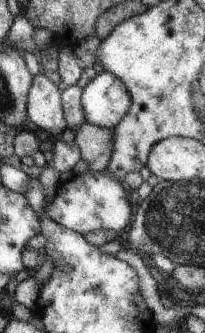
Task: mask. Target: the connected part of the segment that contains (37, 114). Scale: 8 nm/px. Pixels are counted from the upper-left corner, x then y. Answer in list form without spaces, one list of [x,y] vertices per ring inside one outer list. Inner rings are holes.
[[[46,74],[33,77],[33,84],[27,97],[27,118],[47,131],[50,139],[61,139],[67,129],[64,119],[61,91]]]

